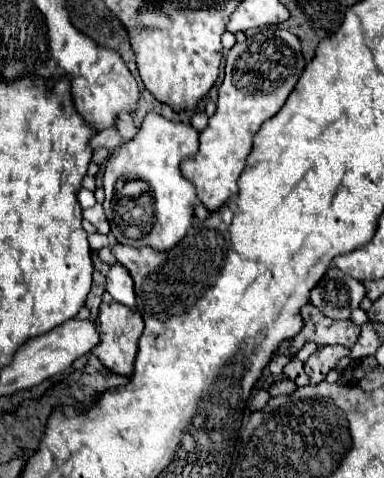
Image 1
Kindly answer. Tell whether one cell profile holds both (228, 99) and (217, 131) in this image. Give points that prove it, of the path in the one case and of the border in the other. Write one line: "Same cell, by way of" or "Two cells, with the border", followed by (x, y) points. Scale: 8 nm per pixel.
Same cell, by way of (231, 116)

